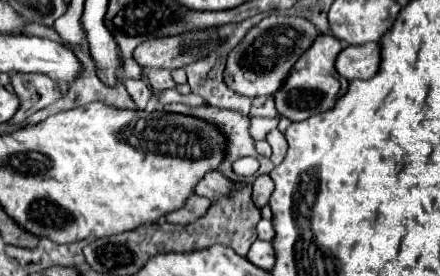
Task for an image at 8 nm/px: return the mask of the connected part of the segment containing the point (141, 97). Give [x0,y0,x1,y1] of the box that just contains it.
[123,78,151,110]

